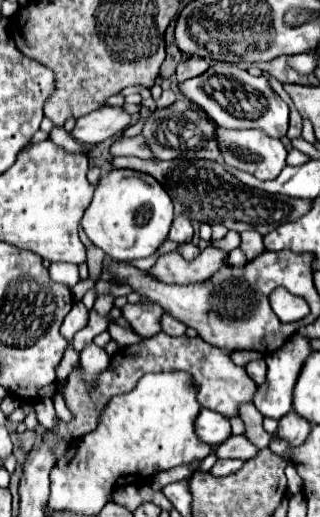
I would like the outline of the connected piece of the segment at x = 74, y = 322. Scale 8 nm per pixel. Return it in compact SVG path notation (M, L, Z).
M77 301L77 303L73 305L73 309L67 313L67 317L65 317L63 325L61 325L61 333L63 333L69 341L73 341L73 335L75 335L79 329L83 329L85 325L87 325L87 307L85 307L81 301Z

